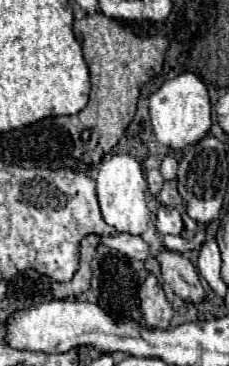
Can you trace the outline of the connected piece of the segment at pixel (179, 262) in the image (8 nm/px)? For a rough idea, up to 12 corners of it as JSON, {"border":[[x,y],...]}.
{"border":[[165,250],[159,262],[165,282],[187,304],[207,300],[195,266]]}

